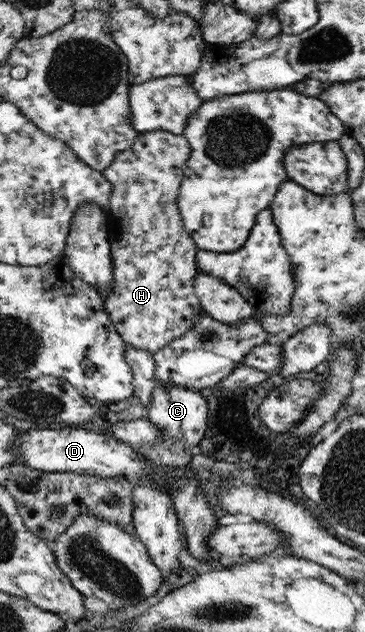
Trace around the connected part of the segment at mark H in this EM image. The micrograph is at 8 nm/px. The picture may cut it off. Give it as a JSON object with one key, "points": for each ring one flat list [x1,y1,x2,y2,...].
{"points":[[170,131,141,133,136,145,118,154,116,162,104,172,113,181,113,209,109,214,110,238,116,262,114,293,106,299,107,310,112,314,126,342,157,354,170,343,182,338,198,322,203,304,197,293,198,251,200,246,185,225,180,198,185,185,186,168,194,148,186,134]]}

